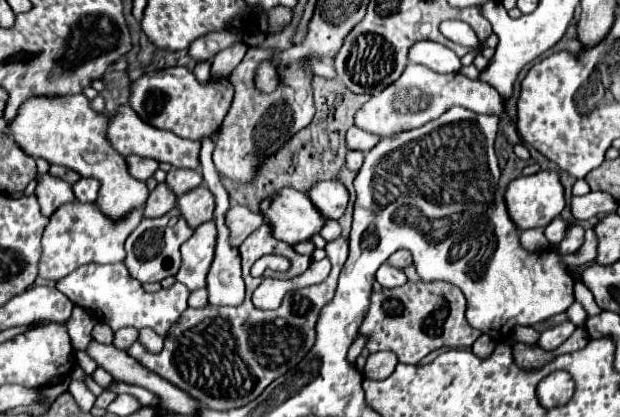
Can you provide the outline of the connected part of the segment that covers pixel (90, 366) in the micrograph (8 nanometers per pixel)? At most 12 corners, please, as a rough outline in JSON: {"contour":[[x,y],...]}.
{"contour":[[75,351],[76,363],[91,376],[96,362],[83,351]]}

